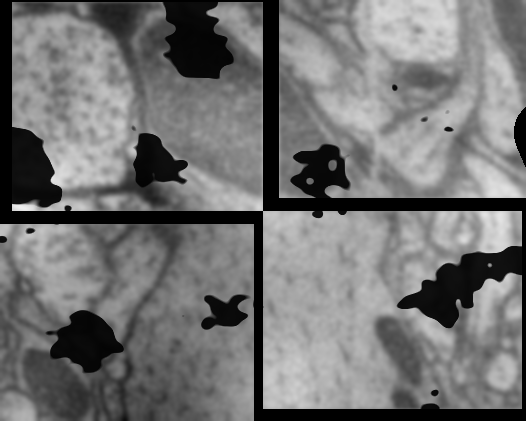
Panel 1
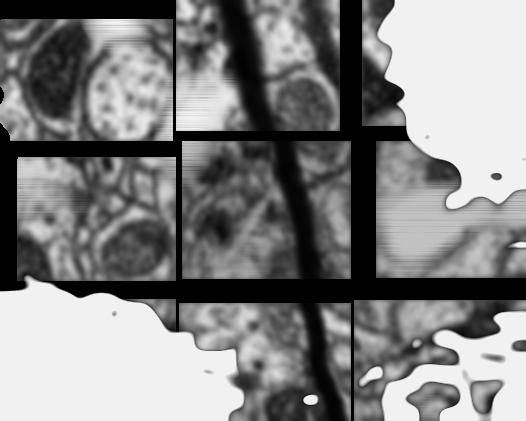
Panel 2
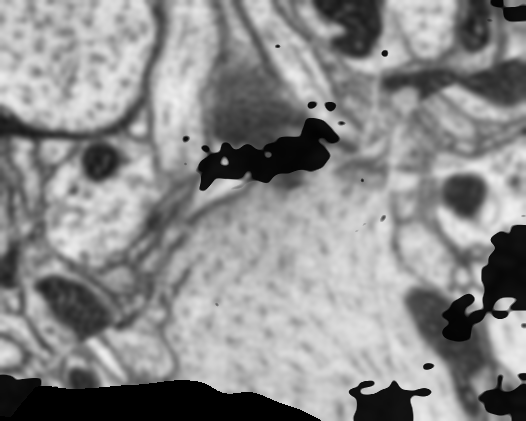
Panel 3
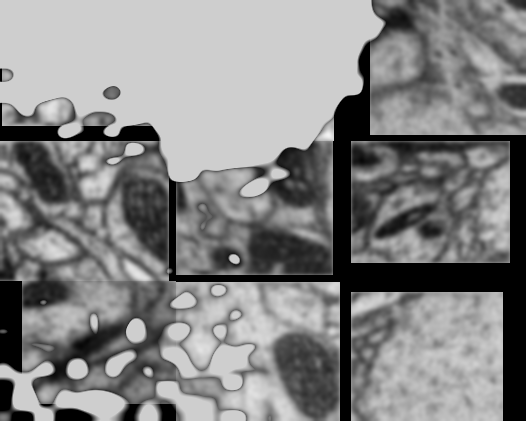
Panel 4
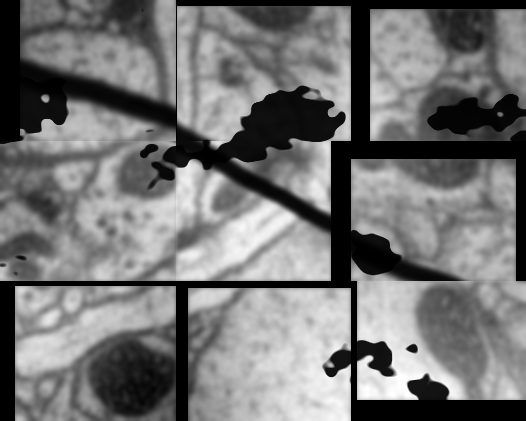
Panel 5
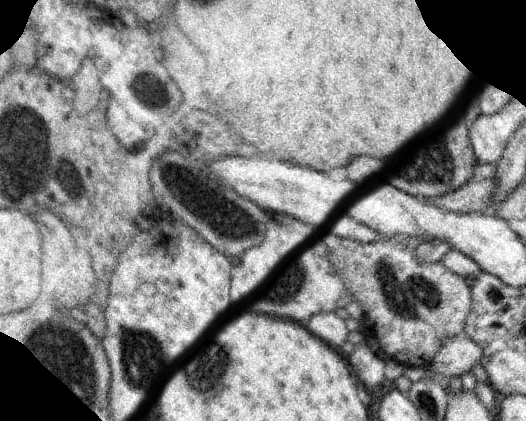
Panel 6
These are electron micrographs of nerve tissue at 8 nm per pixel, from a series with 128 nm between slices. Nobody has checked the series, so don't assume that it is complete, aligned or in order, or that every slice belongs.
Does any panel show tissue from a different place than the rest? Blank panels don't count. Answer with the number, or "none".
2

